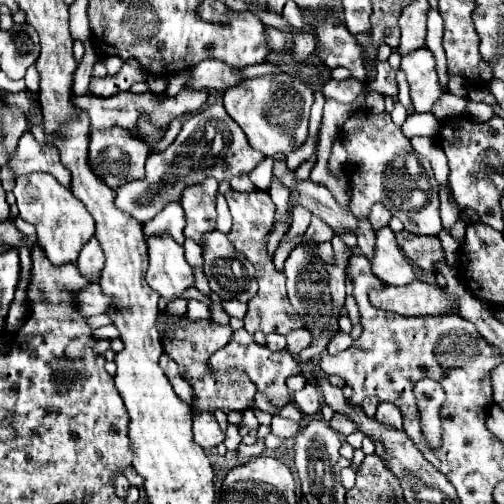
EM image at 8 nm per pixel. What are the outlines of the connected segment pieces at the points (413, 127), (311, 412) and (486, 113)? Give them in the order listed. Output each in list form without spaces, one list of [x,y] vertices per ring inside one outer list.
[[[413,114],[403,124],[405,136],[437,136],[441,130],[441,120],[437,120],[433,114]]]
[[[305,384],[303,390],[293,394],[293,400],[305,416],[315,416],[319,412],[319,392],[313,384]]]
[[[473,101],[468,102],[464,113],[476,122],[485,122],[494,115],[494,112],[490,106],[485,103]]]

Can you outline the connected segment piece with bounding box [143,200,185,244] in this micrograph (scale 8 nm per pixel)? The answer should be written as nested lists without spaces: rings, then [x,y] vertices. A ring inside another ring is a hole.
[[[179,200],[169,202],[153,220],[143,224],[145,236],[153,236],[153,234],[159,236],[159,234],[169,232],[169,236],[173,236],[173,240],[177,240],[179,244],[183,244],[183,240],[185,240],[183,228],[185,228],[185,212],[183,212]]]

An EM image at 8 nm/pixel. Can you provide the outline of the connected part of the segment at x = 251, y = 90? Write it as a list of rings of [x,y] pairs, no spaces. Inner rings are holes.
[[[289,72],[251,78],[249,84],[241,84],[241,88],[229,88],[229,92],[223,96],[227,114],[241,126],[249,144],[269,158],[275,154],[289,154],[307,142],[311,104],[313,90],[301,76]]]

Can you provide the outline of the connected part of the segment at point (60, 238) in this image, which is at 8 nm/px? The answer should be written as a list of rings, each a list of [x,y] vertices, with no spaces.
[[[31,174],[27,178],[19,178],[13,194],[17,198],[19,216],[35,226],[37,242],[45,248],[49,262],[53,266],[75,264],[81,248],[95,234],[95,220],[81,204],[81,200],[77,200],[69,188],[61,186],[53,176],[47,174]]]

